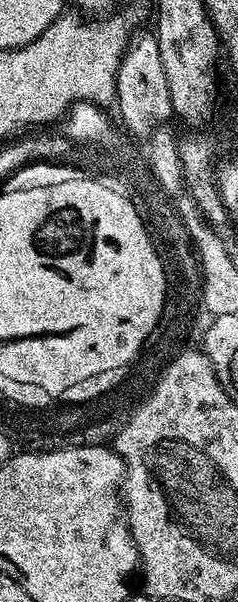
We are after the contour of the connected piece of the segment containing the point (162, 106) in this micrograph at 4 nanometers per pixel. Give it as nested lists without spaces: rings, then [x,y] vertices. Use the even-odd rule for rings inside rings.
[[[153,33],[139,35],[130,42],[117,70],[115,108],[117,107],[118,113],[121,114],[120,122],[130,136],[148,137],[153,128],[168,124],[174,118],[174,114],[171,89],[167,89],[167,73],[163,73],[163,57],[159,57],[157,36]]]

